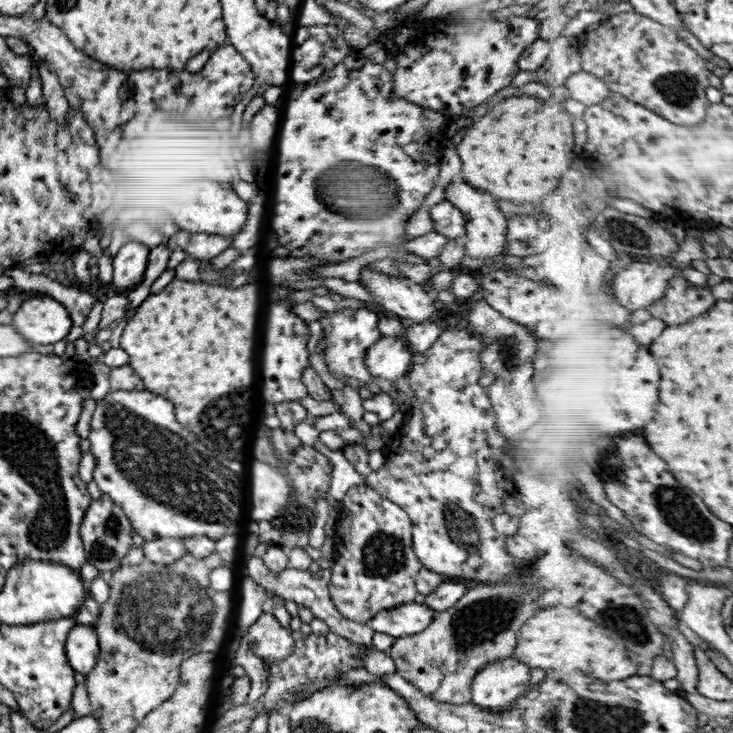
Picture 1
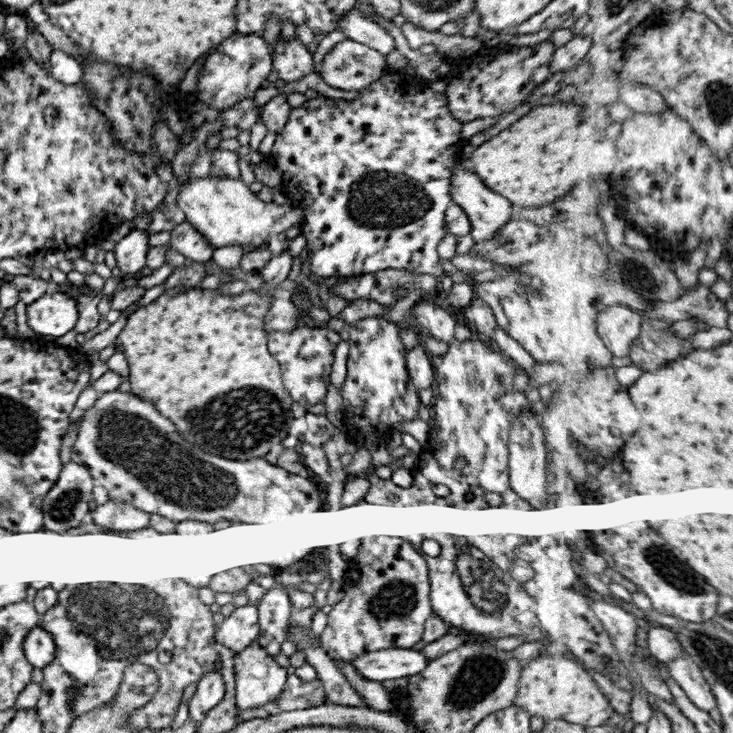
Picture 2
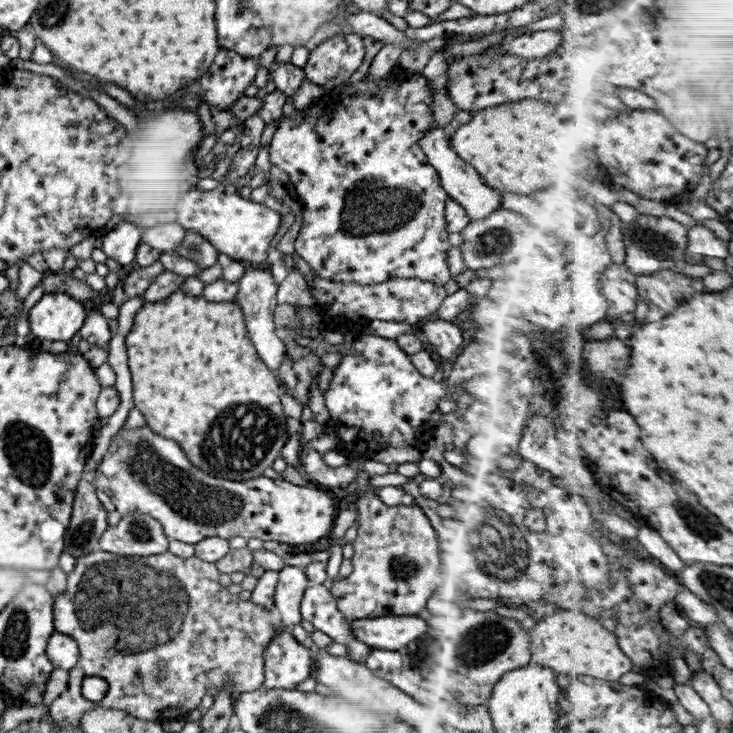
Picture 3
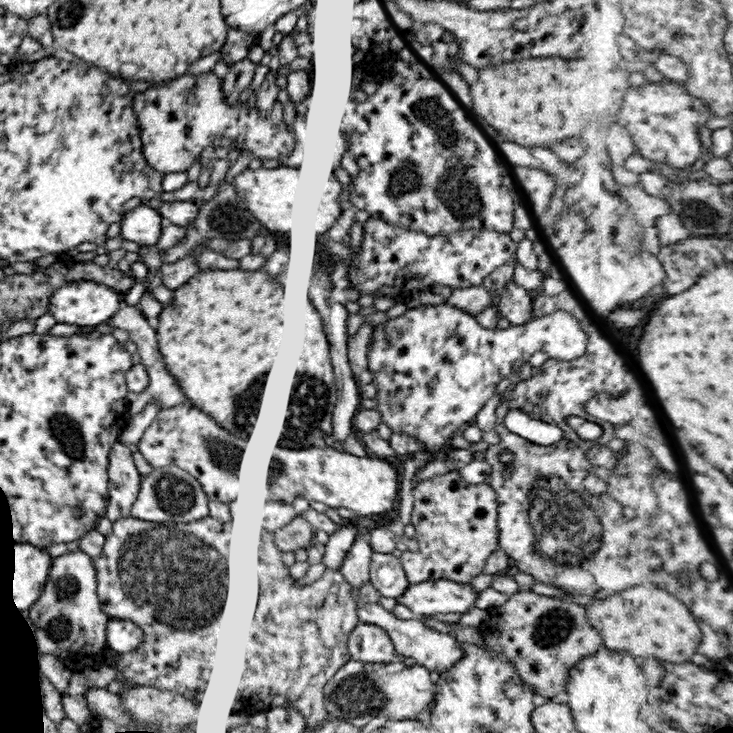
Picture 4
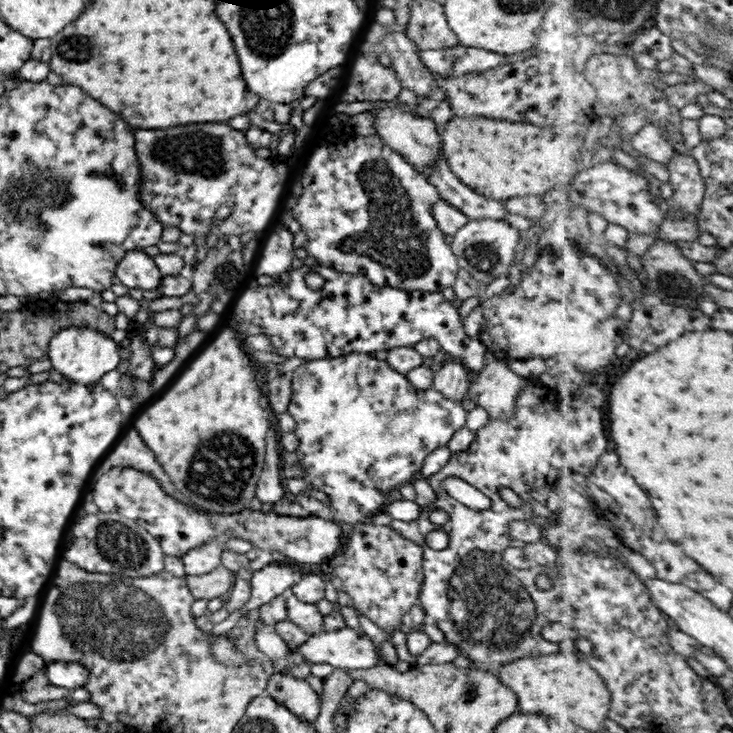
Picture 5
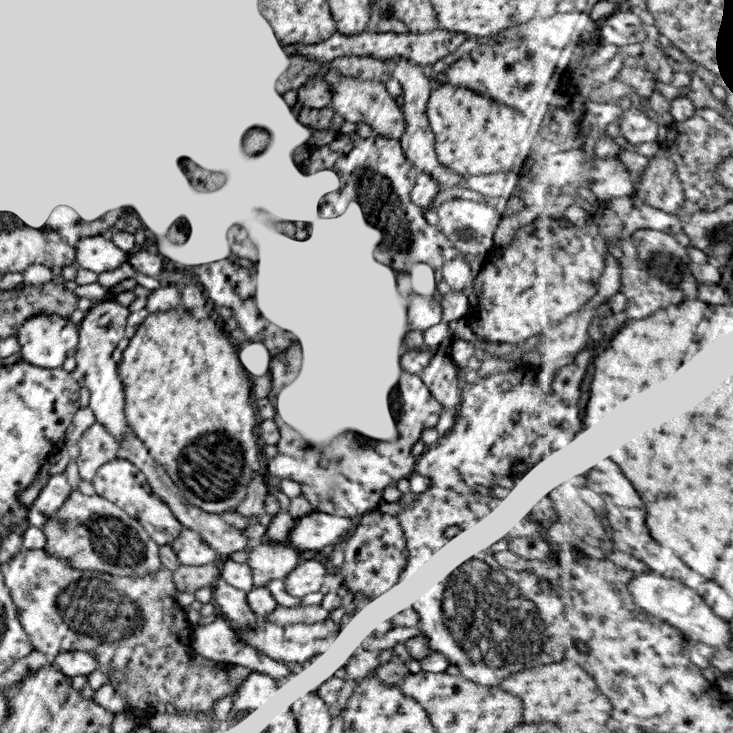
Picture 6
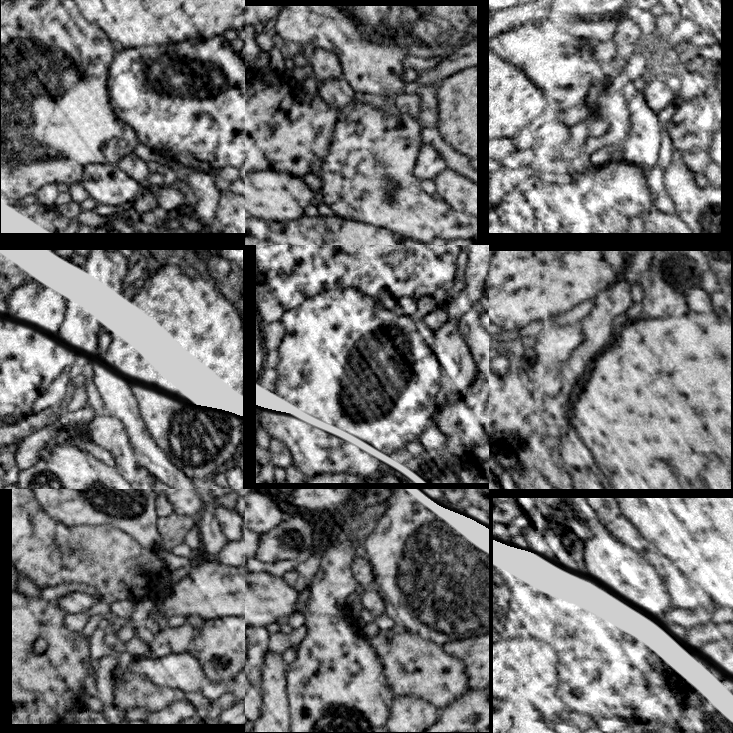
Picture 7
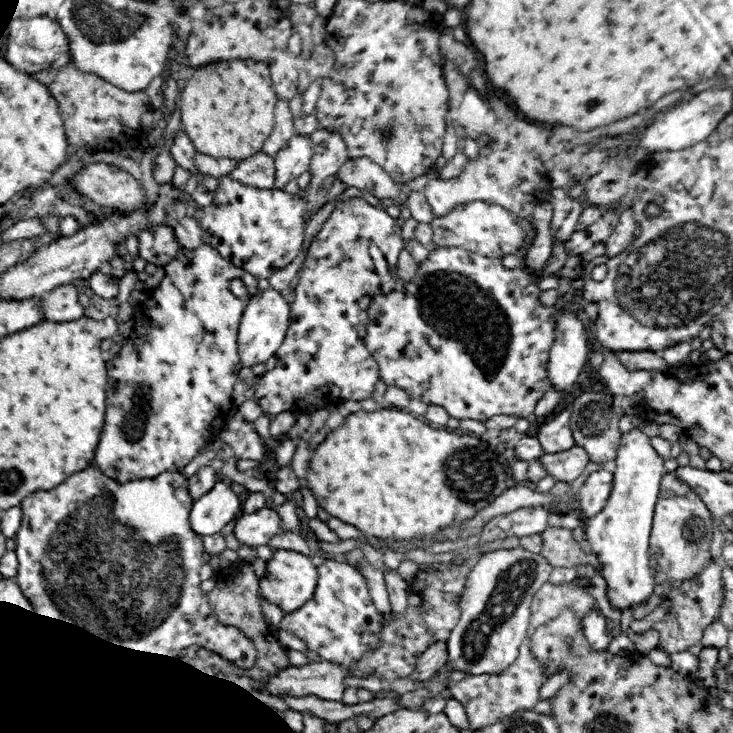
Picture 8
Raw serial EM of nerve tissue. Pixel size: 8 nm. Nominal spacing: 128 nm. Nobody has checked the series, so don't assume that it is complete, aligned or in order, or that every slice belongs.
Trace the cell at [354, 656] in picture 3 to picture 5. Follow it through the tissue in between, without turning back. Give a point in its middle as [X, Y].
[306, 616]

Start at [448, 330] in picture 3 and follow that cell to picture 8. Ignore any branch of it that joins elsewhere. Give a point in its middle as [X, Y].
[484, 228]

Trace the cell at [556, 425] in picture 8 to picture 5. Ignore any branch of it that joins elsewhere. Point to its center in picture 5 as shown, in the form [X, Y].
[276, 578]

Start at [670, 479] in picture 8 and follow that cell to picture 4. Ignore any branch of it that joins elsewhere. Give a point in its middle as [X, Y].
[359, 693]

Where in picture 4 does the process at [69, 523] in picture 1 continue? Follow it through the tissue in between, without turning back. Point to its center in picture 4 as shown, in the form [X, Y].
[53, 403]

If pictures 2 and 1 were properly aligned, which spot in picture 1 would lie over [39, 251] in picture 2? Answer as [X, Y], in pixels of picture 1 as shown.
[39, 259]

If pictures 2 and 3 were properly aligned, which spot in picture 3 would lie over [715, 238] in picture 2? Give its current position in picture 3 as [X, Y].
[707, 194]

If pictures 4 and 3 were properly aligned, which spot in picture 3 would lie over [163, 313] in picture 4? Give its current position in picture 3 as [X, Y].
[138, 338]

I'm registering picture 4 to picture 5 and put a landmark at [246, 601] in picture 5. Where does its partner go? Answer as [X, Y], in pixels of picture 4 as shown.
[324, 556]

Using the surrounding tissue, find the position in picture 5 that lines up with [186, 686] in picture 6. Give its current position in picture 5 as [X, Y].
[192, 696]

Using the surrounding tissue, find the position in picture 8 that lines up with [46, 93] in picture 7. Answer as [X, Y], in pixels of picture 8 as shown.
[111, 543]

